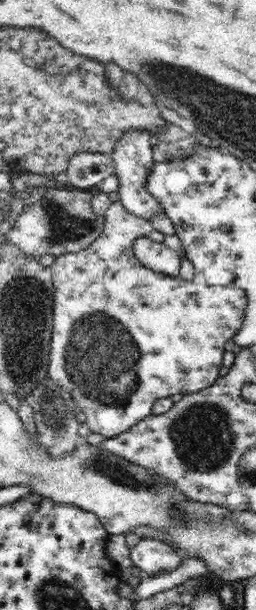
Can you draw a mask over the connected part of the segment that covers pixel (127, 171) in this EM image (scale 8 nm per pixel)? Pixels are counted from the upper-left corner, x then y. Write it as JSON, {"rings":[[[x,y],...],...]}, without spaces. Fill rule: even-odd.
{"rings":[[[133,131],[123,136],[117,143],[114,158],[116,164],[116,176],[118,177],[118,194],[123,206],[131,212],[131,214],[145,220],[153,220],[159,214],[166,215],[163,205],[157,200],[156,196],[148,187],[150,174],[154,170],[155,156],[153,155],[153,139],[149,138],[147,133],[139,133]]]}

